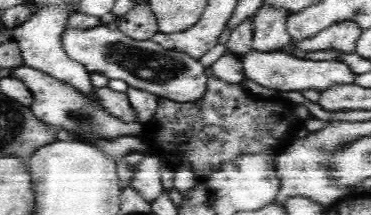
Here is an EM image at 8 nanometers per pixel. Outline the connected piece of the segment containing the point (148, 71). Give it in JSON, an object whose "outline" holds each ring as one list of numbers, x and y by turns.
{"outline":[[104,24,87,28,87,30,77,30,65,25,60,38,69,58,84,64,90,73,98,72,109,79,124,80,130,87,144,89,147,92,152,92,159,97,165,97,175,102,199,100,208,90,208,78,205,75,206,68,199,63,199,59,191,57,189,53,165,48,151,39,133,40,133,38,126,36,119,29,111,30]]}

